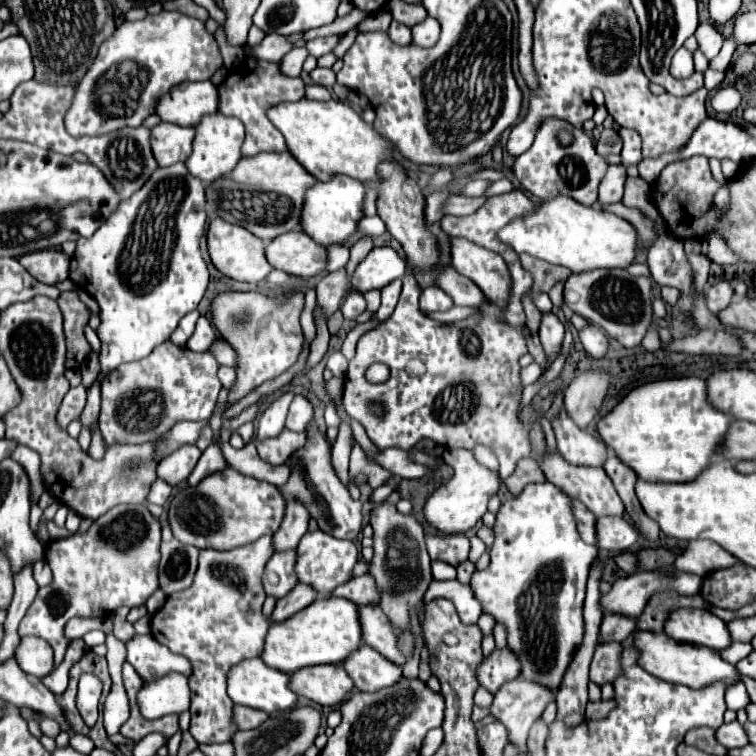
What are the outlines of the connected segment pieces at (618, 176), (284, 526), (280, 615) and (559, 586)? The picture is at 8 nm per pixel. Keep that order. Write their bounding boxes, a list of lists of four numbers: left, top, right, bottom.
[[599,166,625,204],[273,498,309,550],[271,582,317,622],[471,482,597,690]]

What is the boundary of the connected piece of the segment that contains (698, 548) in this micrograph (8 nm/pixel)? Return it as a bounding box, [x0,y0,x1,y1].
[677,540,741,574]

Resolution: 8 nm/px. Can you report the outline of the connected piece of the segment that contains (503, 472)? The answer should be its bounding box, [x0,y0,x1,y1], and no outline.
[343,190,535,480]

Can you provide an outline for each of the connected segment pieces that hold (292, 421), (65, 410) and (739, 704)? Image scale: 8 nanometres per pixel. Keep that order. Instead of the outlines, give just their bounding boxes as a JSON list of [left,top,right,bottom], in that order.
[[285,396,313,432],[57,386,87,430],[725,682,751,710]]

